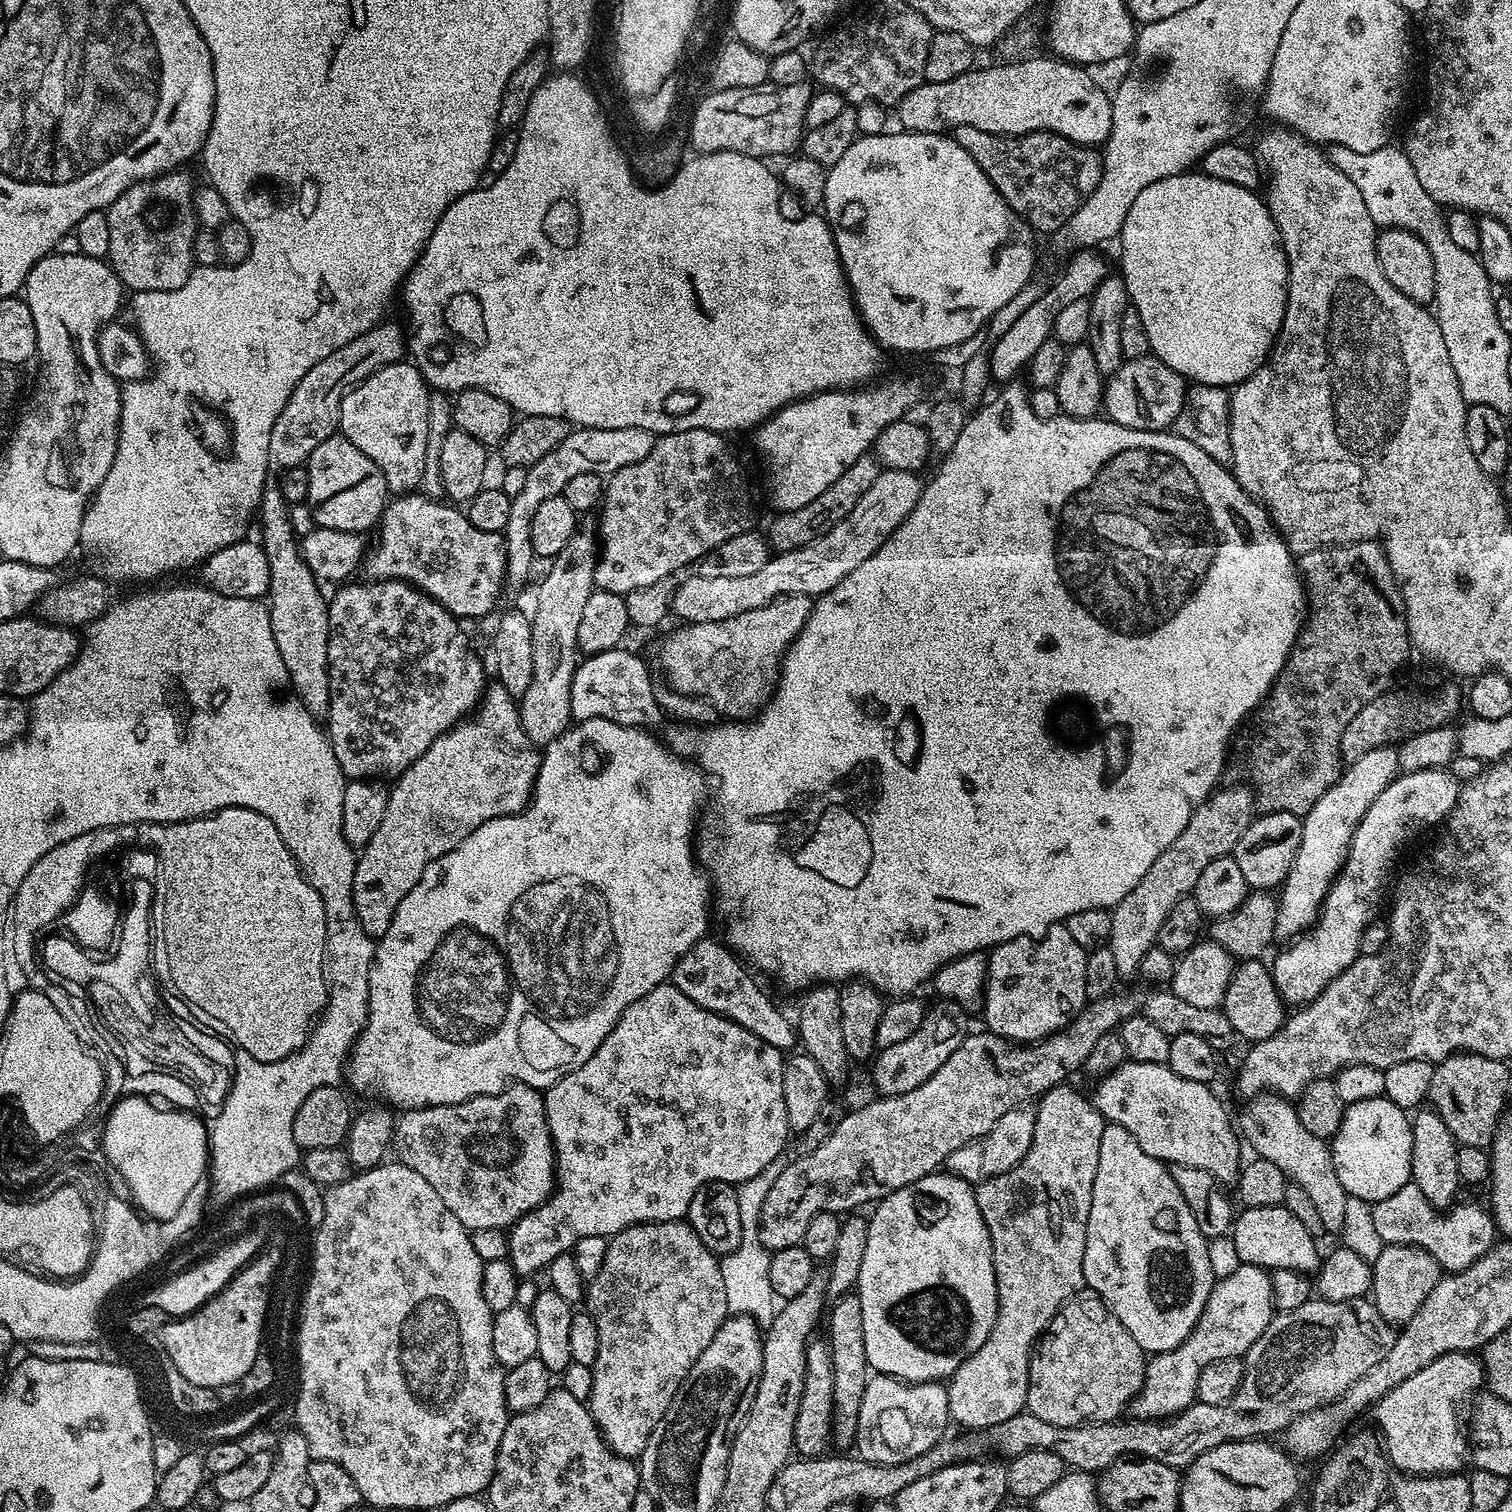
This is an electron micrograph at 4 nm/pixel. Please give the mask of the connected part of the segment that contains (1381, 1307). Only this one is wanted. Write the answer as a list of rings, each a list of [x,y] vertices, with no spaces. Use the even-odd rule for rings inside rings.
[[[1386,1244],[1382,1254],[1371,1261],[1372,1266],[1372,1291],[1370,1299],[1376,1305],[1378,1314],[1386,1318],[1393,1326],[1407,1324],[1414,1314],[1430,1298],[1430,1290],[1438,1286],[1442,1275],[1440,1263],[1426,1250],[1422,1250],[1413,1244]]]

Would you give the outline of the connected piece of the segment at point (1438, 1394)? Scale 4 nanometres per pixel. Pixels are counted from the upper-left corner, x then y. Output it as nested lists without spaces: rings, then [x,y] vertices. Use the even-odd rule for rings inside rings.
[[[1451,1352],[1434,1358],[1406,1382],[1398,1382],[1374,1405],[1383,1451],[1397,1473],[1409,1476],[1456,1474],[1466,1464],[1470,1441],[1460,1425],[1460,1407],[1485,1387],[1484,1365],[1471,1352]]]

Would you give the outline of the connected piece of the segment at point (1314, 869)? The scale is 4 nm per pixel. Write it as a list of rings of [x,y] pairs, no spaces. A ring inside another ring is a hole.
[[[1395,747],[1375,748],[1362,754],[1362,758],[1351,761],[1330,790],[1326,790],[1326,794],[1322,794],[1322,798],[1310,806],[1302,818],[1302,842],[1298,842],[1298,854],[1294,854],[1294,862],[1278,892],[1276,935],[1281,941],[1291,941],[1316,923],[1326,894],[1348,857],[1348,847],[1358,822],[1362,822],[1374,798],[1378,798],[1378,794],[1390,786],[1400,771],[1399,754]]]

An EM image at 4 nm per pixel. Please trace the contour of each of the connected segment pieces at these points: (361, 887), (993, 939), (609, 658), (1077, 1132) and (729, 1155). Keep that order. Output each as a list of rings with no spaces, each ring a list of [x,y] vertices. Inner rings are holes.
[[[499,682],[489,683],[484,689],[484,697],[480,699],[479,705],[471,717],[461,720],[449,732],[439,736],[426,750],[426,754],[422,754],[422,758],[415,760],[405,772],[395,777],[393,784],[396,785],[391,785],[386,802],[386,814],[382,814],[382,823],[378,825],[378,830],[374,830],[374,838],[370,838],[370,842],[359,853],[354,870],[354,910],[358,914],[358,922],[362,922],[362,930],[366,930],[366,934],[373,938],[384,936],[386,930],[390,930],[390,922],[394,922],[394,910],[398,910],[398,902],[402,902],[402,898],[406,898],[406,894],[410,894],[410,890],[414,890],[418,878],[422,878],[422,870],[426,870],[426,866],[430,866],[430,862],[434,862],[434,858],[454,850],[454,846],[458,846],[463,840],[470,838],[470,834],[474,834],[474,830],[478,830],[478,826],[503,816],[513,816],[515,812],[520,812],[523,808],[528,807],[528,802],[532,799],[532,792],[536,789],[536,779],[541,763],[541,749],[534,746],[530,742],[530,738],[526,738],[526,730],[522,730],[517,701],[506,692]]]
[[[1005,383],[996,397],[993,395],[987,403],[973,411],[977,411],[973,416],[971,413],[965,419],[962,434],[958,434],[958,442],[954,442],[954,446],[941,459],[944,461],[941,462],[936,477],[924,484],[924,493],[912,513],[904,519],[902,526],[898,526],[890,539],[873,556],[866,558],[866,562],[862,562],[858,570],[842,578],[838,586],[834,586],[813,603],[806,626],[802,626],[802,630],[796,635],[796,641],[788,647],[784,661],[780,663],[776,690],[759,715],[747,722],[674,726],[678,728],[670,729],[668,736],[666,735],[666,743],[676,755],[693,761],[701,772],[716,779],[716,797],[712,800],[712,809],[703,813],[698,828],[698,860],[708,873],[714,889],[714,916],[715,919],[716,916],[720,919],[720,924],[724,927],[723,943],[737,957],[747,961],[757,973],[765,972],[788,988],[807,990],[817,982],[851,982],[859,978],[874,985],[885,997],[903,998],[915,993],[915,988],[923,980],[924,983],[931,981],[943,964],[962,954],[991,950],[996,945],[1005,944],[1019,936],[1042,936],[1046,929],[1068,920],[1070,914],[1078,914],[1078,910],[1115,908],[1118,902],[1122,902],[1122,898],[1126,898],[1126,894],[1130,894],[1130,890],[1134,890],[1134,886],[1138,886],[1138,882],[1142,882],[1142,877],[1146,875],[1146,870],[1150,870],[1150,866],[1154,866],[1158,854],[1162,854],[1162,850],[1166,850],[1166,846],[1170,846],[1170,842],[1174,842],[1178,834],[1182,834],[1182,830],[1186,830],[1190,814],[1194,814],[1201,802],[1217,791],[1221,783],[1220,775],[1225,775],[1230,745],[1238,729],[1268,697],[1272,683],[1280,677],[1284,663],[1288,661],[1300,630],[1304,627],[1306,593],[1294,553],[1272,523],[1272,517],[1264,505],[1246,494],[1246,490],[1242,490],[1242,486],[1225,465],[1214,462],[1214,458],[1210,458],[1206,450],[1198,450],[1194,442],[1186,442],[1186,438],[1171,430],[1130,430],[1107,418],[1083,420],[1063,414],[1043,420],[1034,414],[1034,410],[1030,410],[1029,389],[1023,383],[1018,383]],[[1067,696],[1081,696],[1092,707],[1097,722],[1108,728],[1112,735],[1108,744],[1092,744],[1089,748],[1081,747],[1077,751],[1076,748],[1063,748],[1054,743],[1054,732],[1050,724],[1048,728],[1048,711],[1052,704]]]
[[[621,646],[597,656],[585,655],[576,665],[570,702],[573,706],[584,704],[585,713],[602,714],[605,720],[613,720],[615,724],[644,726],[649,723],[648,712],[657,711],[656,692],[643,658],[626,649]]]
[[[1065,1082],[1056,1088],[1051,1088],[1039,1097],[1035,1105],[1036,1117],[1034,1118],[1034,1142],[1030,1142],[1030,1150],[1026,1150],[1026,1158],[1018,1162],[1006,1174],[998,1174],[989,1180],[983,1180],[975,1185],[978,1198],[978,1210],[982,1210],[982,1218],[986,1222],[986,1230],[990,1230],[990,1242],[992,1243],[992,1261],[994,1262],[994,1274],[996,1275],[996,1293],[998,1294],[998,1310],[994,1318],[994,1326],[990,1330],[990,1338],[958,1366],[956,1373],[947,1381],[948,1390],[948,1414],[953,1421],[961,1424],[964,1430],[983,1430],[990,1426],[998,1426],[998,1422],[1006,1422],[1006,1418],[1014,1418],[1014,1414],[1025,1411],[1028,1402],[1028,1367],[1032,1357],[1032,1349],[1037,1340],[1044,1334],[1048,1323],[1056,1316],[1056,1312],[1073,1296],[1085,1291],[1084,1283],[1084,1251],[1086,1250],[1086,1226],[1090,1218],[1090,1198],[1094,1194],[1094,1174],[1098,1174],[1098,1142],[1102,1142],[1102,1130],[1106,1123],[1100,1111],[1092,1104],[1087,1095],[1075,1092],[1071,1083]]]
[[[671,982],[654,986],[650,994],[642,994],[638,1002],[630,1002],[618,1018],[618,1022],[606,1034],[602,1046],[578,1066],[570,1074],[566,1074],[558,1082],[554,1082],[543,1093],[544,1117],[552,1135],[552,1149],[556,1151],[556,1186],[551,1196],[540,1208],[530,1210],[517,1224],[512,1225],[507,1233],[508,1260],[517,1277],[532,1278],[536,1271],[547,1269],[548,1263],[558,1254],[571,1253],[571,1250],[582,1238],[603,1236],[611,1238],[619,1234],[624,1228],[635,1224],[653,1224],[667,1220],[684,1220],[688,1214],[688,1207],[698,1194],[698,1190],[711,1180],[721,1180],[727,1184],[741,1185],[754,1178],[774,1158],[778,1158],[785,1151],[784,1143],[790,1137],[790,1129],[786,1122],[786,1098],[782,1098],[782,1074],[784,1073],[785,1053],[768,1045],[761,1038],[756,1037],[743,1026],[727,1020],[708,1009],[702,1009],[682,994],[680,989]]]

